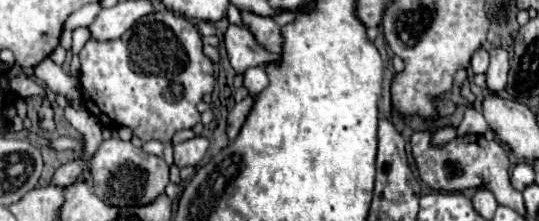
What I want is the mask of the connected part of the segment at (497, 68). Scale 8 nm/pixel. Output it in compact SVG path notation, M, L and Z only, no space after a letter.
M498 47L490 51L490 67L486 71L486 85L490 93L498 93L506 87L506 75L508 75L508 53Z

